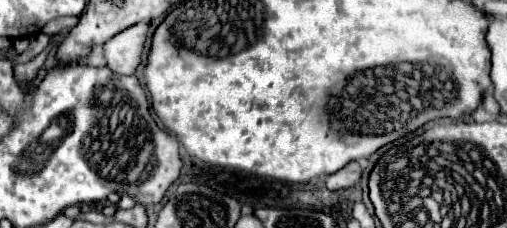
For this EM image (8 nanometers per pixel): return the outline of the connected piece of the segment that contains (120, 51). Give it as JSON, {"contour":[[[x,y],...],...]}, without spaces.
{"contour":[[[136,23],[104,43],[106,67],[118,75],[134,75],[140,65],[148,23]]]}

